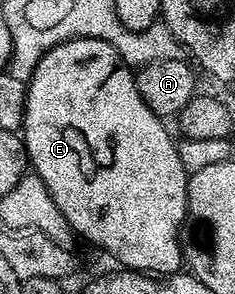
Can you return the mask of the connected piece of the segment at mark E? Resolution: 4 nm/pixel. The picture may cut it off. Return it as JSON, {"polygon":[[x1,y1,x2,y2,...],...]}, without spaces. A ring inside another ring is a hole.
{"polygon":[[72,38,67,40,63,44,59,44,55,48,51,48,46,54,39,60,39,64,35,68,32,78,27,83,27,89,25,92,25,122,23,125,23,141,25,143,25,152,29,155,29,166,32,173,37,174,43,180,43,184,46,185,46,190,50,194,51,199,55,200,55,204,59,206,59,211,63,212,66,216,67,222,70,228,73,230,74,235,78,239,86,238,93,246,98,246,101,250,106,250,111,257,117,261,122,267,135,270,138,272,144,272,150,276,168,276,170,274,176,274,182,269,183,266,183,246,179,241,179,231,182,229,185,220,185,209,187,208,187,192,185,191,189,186,189,174,183,168,183,160,179,160,179,152,177,151,177,142,175,138,169,135,169,130,166,123,155,112,151,112,151,108,143,100,143,96,139,96,139,88,137,87,137,80,134,71,123,61,119,56,119,52,111,44,107,44,101,38]]}

